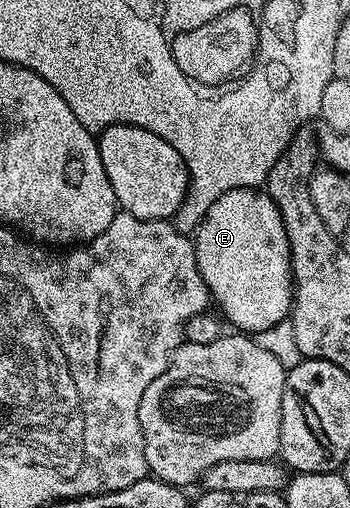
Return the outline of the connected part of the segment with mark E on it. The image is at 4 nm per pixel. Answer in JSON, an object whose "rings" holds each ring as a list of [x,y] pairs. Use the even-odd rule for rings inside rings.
{"rings":[[[239,187],[222,193],[210,205],[206,217],[194,232],[198,269],[208,286],[209,296],[220,306],[219,314],[244,333],[257,333],[289,318],[294,298],[292,254],[278,205],[267,190]]]}

